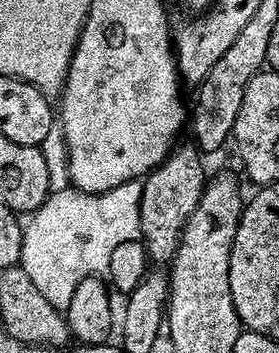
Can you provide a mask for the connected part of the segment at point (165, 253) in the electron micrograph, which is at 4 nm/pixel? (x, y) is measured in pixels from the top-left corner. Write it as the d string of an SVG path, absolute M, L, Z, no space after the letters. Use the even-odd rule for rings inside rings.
M176 144L169 156L154 171L142 178L141 191L141 240L147 247L148 258L152 262L170 263L179 246L179 235L183 232L189 215L199 202L203 193L205 176L203 177L203 161L198 148L194 144Z

